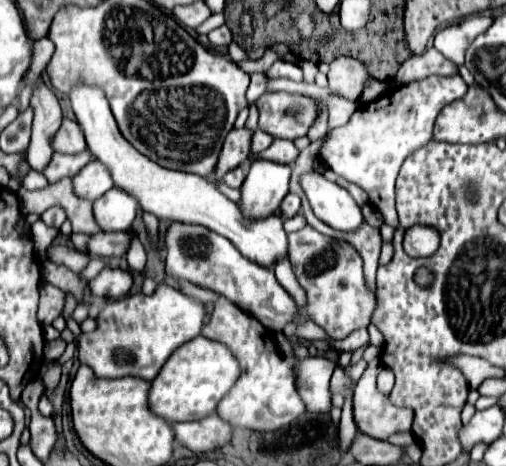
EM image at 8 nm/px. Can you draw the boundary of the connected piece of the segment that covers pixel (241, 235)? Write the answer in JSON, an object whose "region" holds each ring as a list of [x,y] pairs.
{"region":[[[77,82],[69,92],[69,102],[85,134],[87,148],[95,154],[97,160],[101,160],[111,170],[115,186],[135,196],[145,212],[155,214],[163,222],[177,220],[177,222],[199,224],[199,226],[211,228],[213,232],[227,236],[235,244],[235,248],[247,254],[249,260],[255,260],[257,264],[263,264],[267,268],[271,268],[279,256],[287,254],[287,234],[283,230],[281,218],[267,216],[261,220],[247,220],[243,212],[239,210],[239,206],[231,202],[225,194],[221,194],[217,184],[211,182],[209,178],[203,178],[199,174],[187,174],[187,172],[161,168],[159,164],[139,154],[121,136],[117,122],[111,114],[107,96],[103,94],[103,90],[99,90],[99,86]]]}

